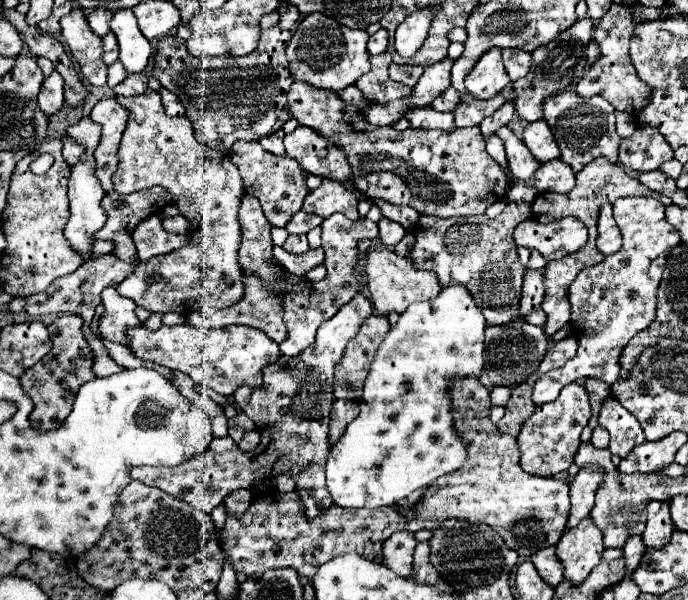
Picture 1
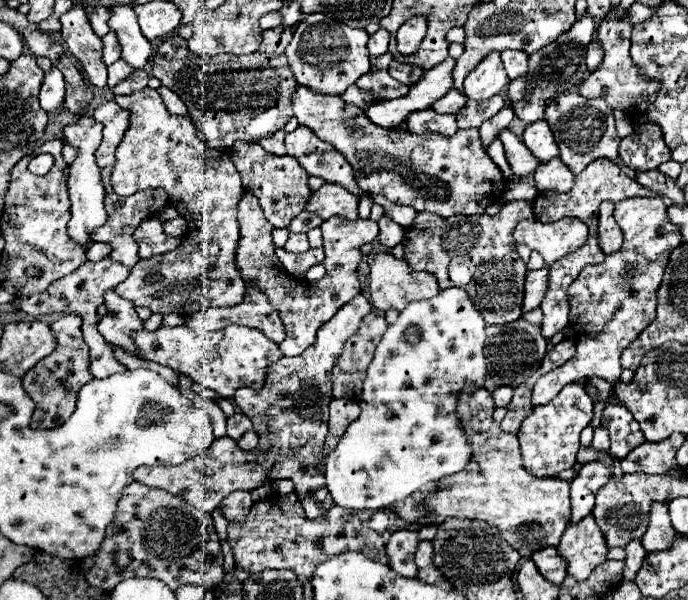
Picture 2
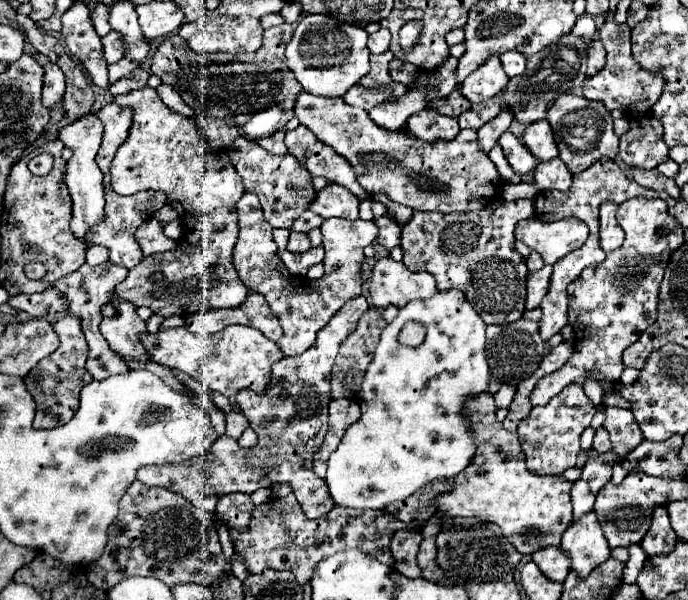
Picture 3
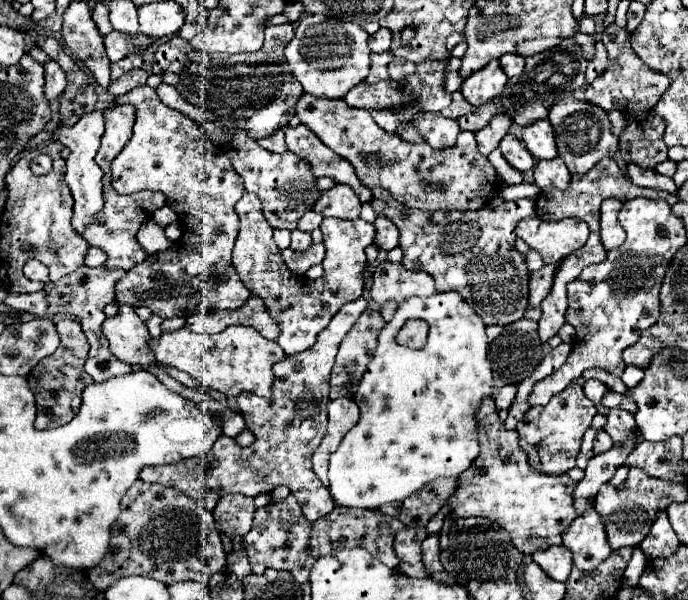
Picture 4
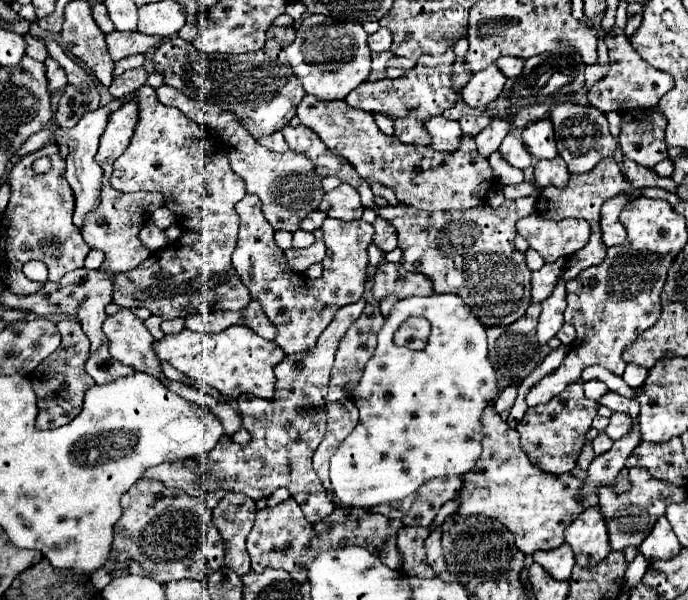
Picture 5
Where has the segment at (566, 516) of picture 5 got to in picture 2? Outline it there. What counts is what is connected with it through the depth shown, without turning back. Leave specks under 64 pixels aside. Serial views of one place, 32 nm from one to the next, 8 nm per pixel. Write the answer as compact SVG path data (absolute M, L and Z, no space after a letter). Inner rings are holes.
M470 386L458 396L456 416L462 418L462 428L468 436L472 456L464 470L440 480L440 486L428 494L428 514L408 530L424 526L440 526L446 518L484 520L500 530L500 536L520 552L532 556L546 546L558 546L560 536L568 526L570 516L570 482L558 478L538 478L522 468L518 438L502 432L492 420L494 402L486 388Z

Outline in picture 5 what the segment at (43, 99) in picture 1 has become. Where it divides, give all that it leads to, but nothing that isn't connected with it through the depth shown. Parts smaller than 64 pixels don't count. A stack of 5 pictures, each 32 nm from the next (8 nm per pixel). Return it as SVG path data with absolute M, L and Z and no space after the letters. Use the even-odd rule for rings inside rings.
M48 58L44 62L44 66L46 66L46 78L48 78L48 92L56 94L56 92L64 90L64 86L66 86L66 74L60 68L60 64L56 64L56 60Z

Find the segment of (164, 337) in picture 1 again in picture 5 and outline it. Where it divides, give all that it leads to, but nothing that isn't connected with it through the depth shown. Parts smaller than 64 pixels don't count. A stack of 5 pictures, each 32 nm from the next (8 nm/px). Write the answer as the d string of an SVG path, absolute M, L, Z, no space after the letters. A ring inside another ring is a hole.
M230 326L218 334L200 334L184 328L178 334L166 334L152 346L160 362L172 364L176 370L216 388L228 398L238 398L240 394L270 398L276 382L274 366L286 356L278 344L258 336L248 326Z

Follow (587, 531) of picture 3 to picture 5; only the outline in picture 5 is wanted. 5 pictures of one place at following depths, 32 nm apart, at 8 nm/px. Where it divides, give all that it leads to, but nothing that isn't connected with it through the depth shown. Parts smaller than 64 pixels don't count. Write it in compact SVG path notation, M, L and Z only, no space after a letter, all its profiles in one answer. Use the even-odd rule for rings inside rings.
M586 508L564 532L566 544L572 548L580 568L592 568L612 550L608 530L598 508Z

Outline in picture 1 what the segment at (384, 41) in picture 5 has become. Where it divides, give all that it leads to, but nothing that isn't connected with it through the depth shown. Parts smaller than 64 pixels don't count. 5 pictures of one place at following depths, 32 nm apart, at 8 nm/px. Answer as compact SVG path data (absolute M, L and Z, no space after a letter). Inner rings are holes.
M380 28L374 36L370 36L368 52L370 54L384 54L386 48L388 48L388 32L384 32L384 28Z

